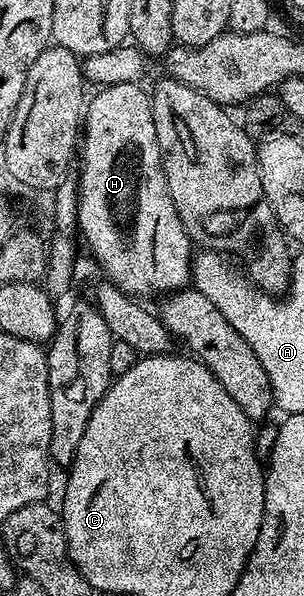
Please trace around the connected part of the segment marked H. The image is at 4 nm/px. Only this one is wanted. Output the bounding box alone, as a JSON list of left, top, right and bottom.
[78,82,194,299]

